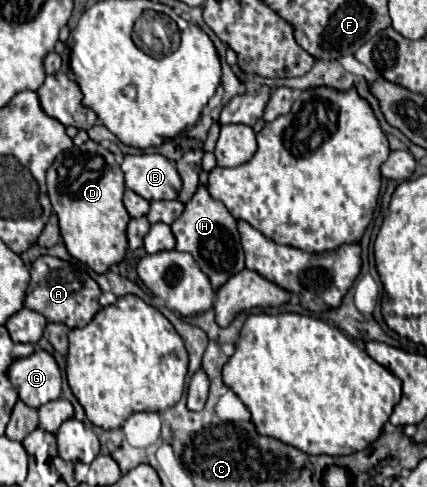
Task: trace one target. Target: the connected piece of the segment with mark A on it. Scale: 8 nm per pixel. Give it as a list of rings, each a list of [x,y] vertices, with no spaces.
[[[40,256],[30,268],[32,280],[26,290],[24,306],[46,316],[48,322],[60,322],[68,328],[84,328],[100,310],[100,288],[84,268],[76,268],[54,256]]]

